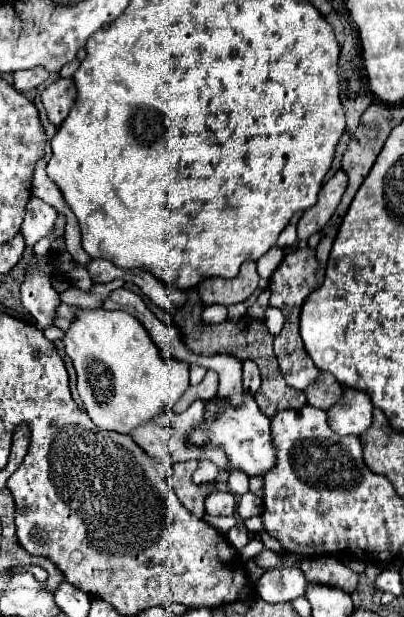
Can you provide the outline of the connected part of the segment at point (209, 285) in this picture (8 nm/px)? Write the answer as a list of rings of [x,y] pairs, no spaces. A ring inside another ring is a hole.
[[[246,261],[240,269],[240,273],[234,279],[222,279],[222,277],[210,277],[198,285],[198,295],[204,307],[220,303],[220,305],[234,305],[240,301],[246,301],[258,287],[258,273],[256,263]]]

